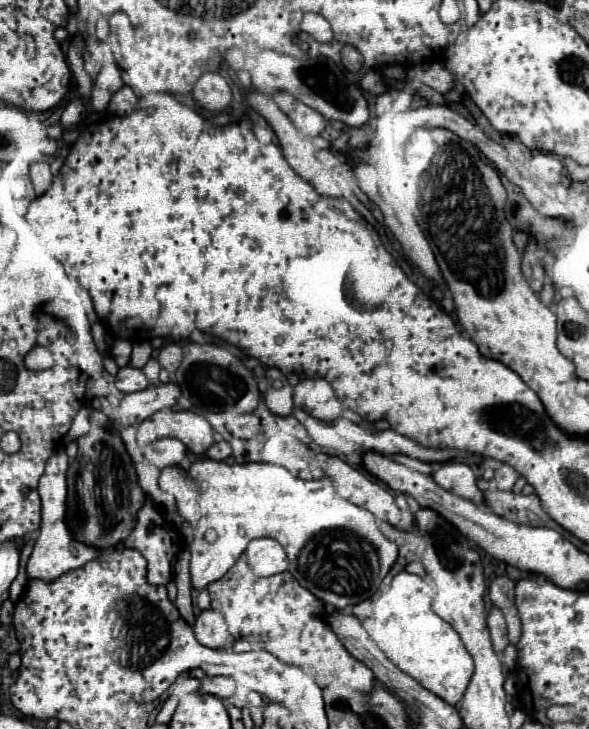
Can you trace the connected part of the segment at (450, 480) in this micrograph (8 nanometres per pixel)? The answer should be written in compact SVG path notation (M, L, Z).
M443 463L437 471L431 473L431 477L439 487L481 503L481 491L475 487L475 475L465 463Z

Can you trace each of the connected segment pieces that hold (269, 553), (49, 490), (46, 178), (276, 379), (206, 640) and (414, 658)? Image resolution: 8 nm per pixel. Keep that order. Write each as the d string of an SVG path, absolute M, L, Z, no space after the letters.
M253 539L245 549L247 561L255 575L269 577L289 569L289 557L275 539Z
M57 449L47 465L45 465L45 473L39 479L37 485L37 493L41 497L41 535L35 543L35 549L31 553L31 559L27 563L27 575L29 579L41 579L45 583L51 583L55 579L59 579L61 575L65 575L67 571L79 569L81 565L85 565L87 561L91 561L97 551L89 549L77 541L73 541L73 537L69 535L65 523L63 523L63 515L65 515L65 473L67 473L67 465L69 465L69 455L65 453L65 449Z
M45 161L35 163L35 165L31 167L31 179L33 179L33 185L35 185L35 193L37 193L37 195L43 193L43 191L49 187L51 179L53 179L53 175L51 175L51 171L49 171L49 165L47 165Z
M267 369L269 385L267 385L267 395L265 395L265 405L271 413L287 417L293 413L293 387L283 379L285 375L277 369Z
M207 609L197 617L193 631L197 641L209 649L223 649L229 639L225 617L213 609Z
M401 571L390 585L380 588L371 598L334 611L353 613L379 649L421 687L443 699L447 705L457 705L461 701L473 675L473 659L455 629L433 613L433 587L427 579Z

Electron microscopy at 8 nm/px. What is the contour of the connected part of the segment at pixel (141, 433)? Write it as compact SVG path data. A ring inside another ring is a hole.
M171 409L157 411L153 417L141 421L137 429L139 445L151 443L159 437L175 437L197 457L205 455L207 449L215 443L213 435L213 427L203 415Z

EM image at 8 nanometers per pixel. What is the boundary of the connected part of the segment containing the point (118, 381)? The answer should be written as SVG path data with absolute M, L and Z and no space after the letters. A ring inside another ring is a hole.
M121 367L121 371L115 377L115 387L123 393L135 393L151 387L151 381L145 377L141 369L135 367Z

